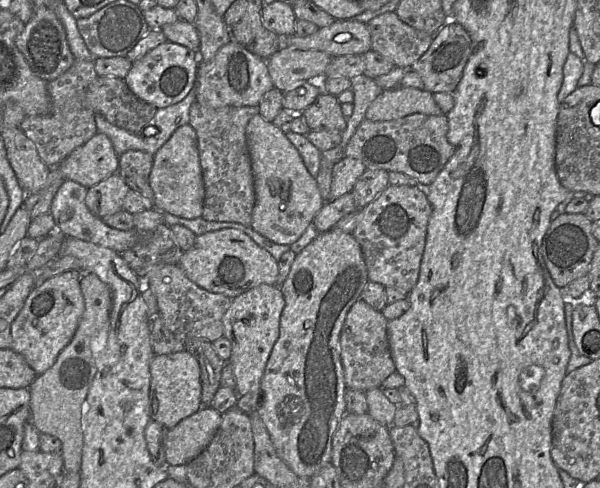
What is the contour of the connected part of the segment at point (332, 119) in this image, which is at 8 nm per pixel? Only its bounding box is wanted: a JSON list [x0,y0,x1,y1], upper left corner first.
[302,91,347,132]

